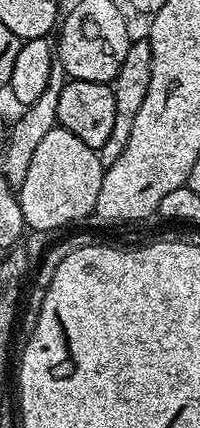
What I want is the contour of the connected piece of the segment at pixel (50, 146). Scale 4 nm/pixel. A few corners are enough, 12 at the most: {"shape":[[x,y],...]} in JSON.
{"shape":[[56,125],[17,188],[24,224],[94,212],[104,165]]}

